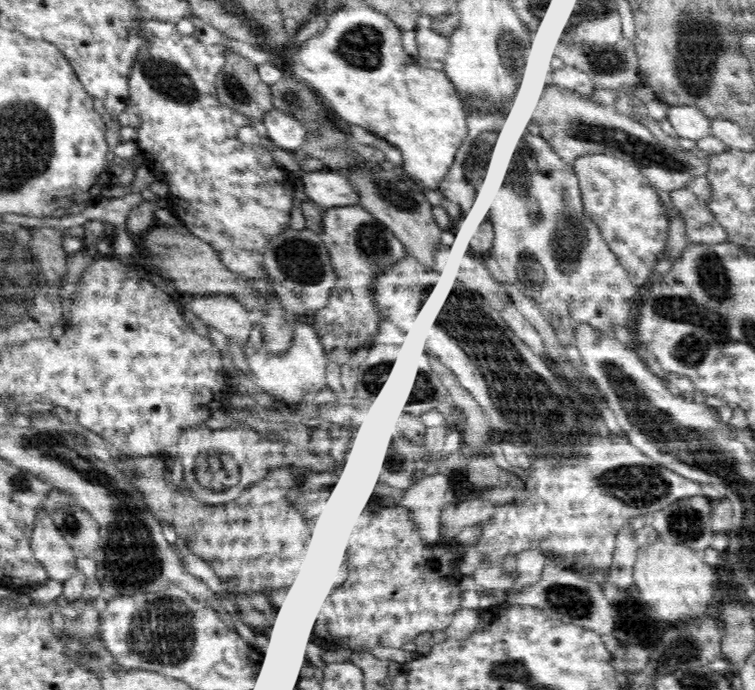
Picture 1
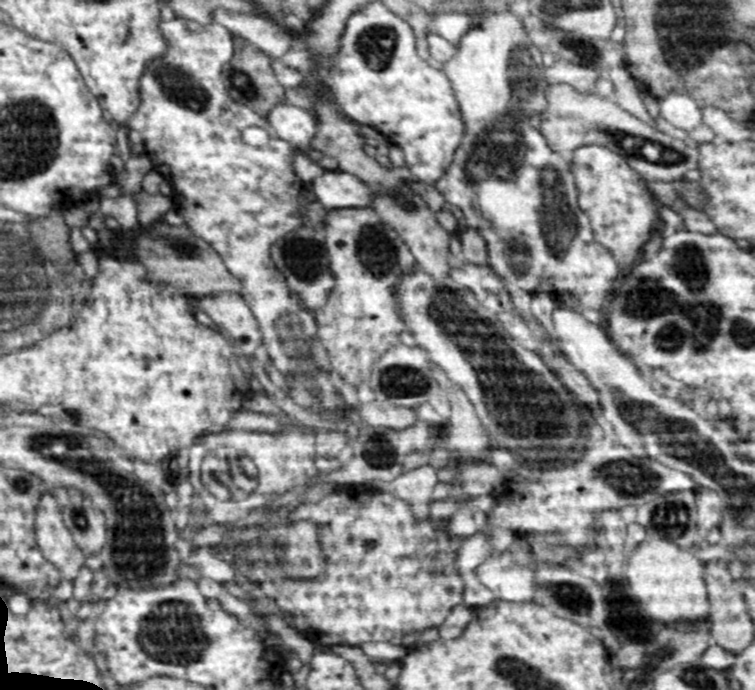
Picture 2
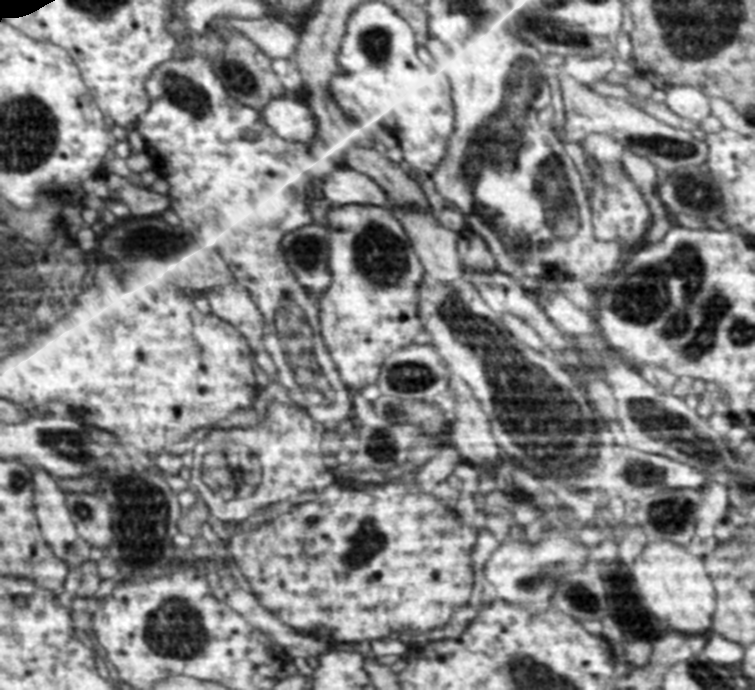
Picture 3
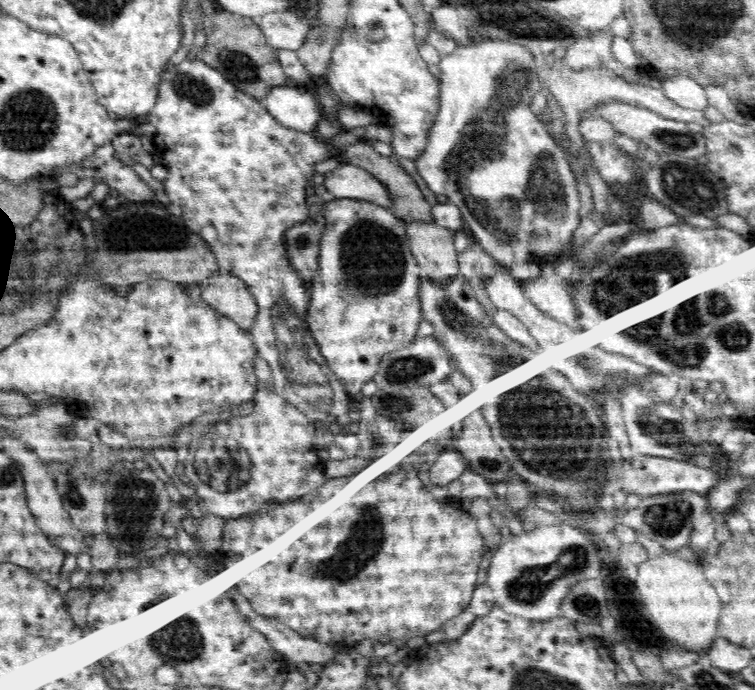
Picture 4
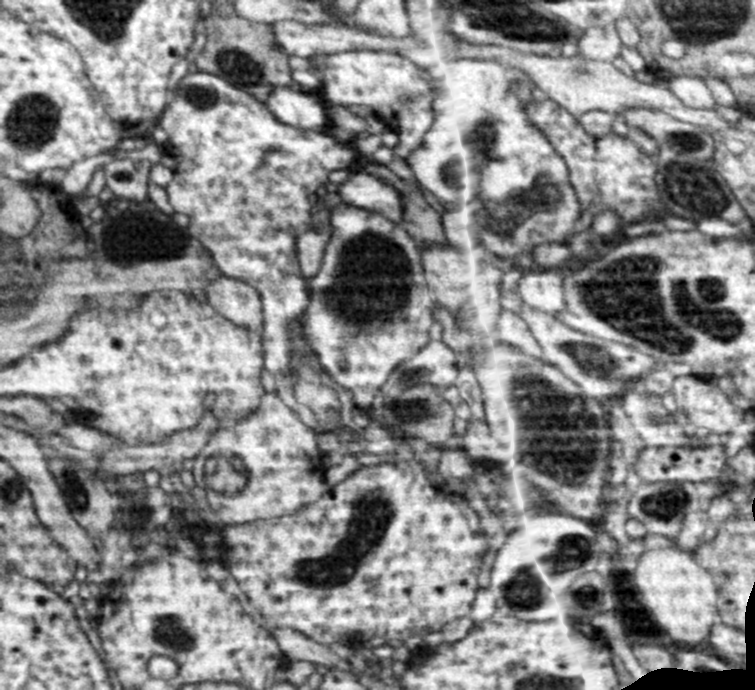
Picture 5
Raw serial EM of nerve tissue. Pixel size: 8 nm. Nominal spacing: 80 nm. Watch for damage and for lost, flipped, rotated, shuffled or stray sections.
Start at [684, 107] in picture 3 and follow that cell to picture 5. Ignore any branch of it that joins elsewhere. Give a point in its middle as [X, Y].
[692, 91]

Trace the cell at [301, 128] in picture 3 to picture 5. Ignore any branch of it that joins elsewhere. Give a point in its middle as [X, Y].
[301, 110]

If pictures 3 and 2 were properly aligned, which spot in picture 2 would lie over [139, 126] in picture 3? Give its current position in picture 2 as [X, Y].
[142, 124]

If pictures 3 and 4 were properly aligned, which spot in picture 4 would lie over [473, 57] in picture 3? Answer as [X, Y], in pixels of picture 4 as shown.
[467, 55]

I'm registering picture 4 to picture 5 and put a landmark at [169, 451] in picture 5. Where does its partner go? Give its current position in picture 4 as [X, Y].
[164, 440]

